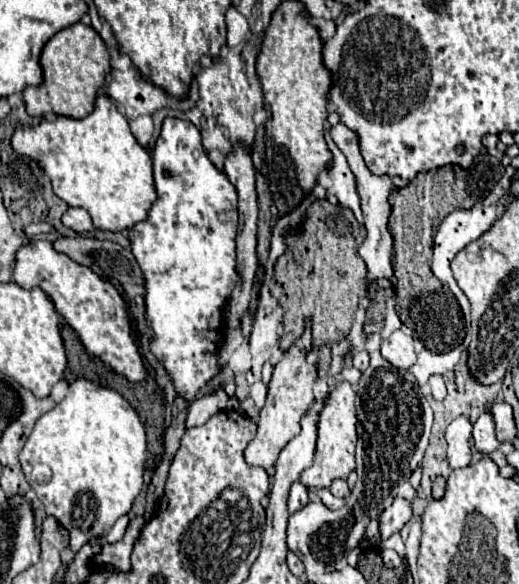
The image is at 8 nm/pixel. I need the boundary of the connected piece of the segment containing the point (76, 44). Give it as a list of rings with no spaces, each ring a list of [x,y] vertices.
[[[76,22],[58,34],[54,34],[40,56],[40,66],[44,82],[40,86],[24,88],[24,104],[30,116],[56,114],[66,118],[84,118],[92,112],[98,88],[104,86],[110,74],[110,54],[104,40],[96,34],[92,26]]]

